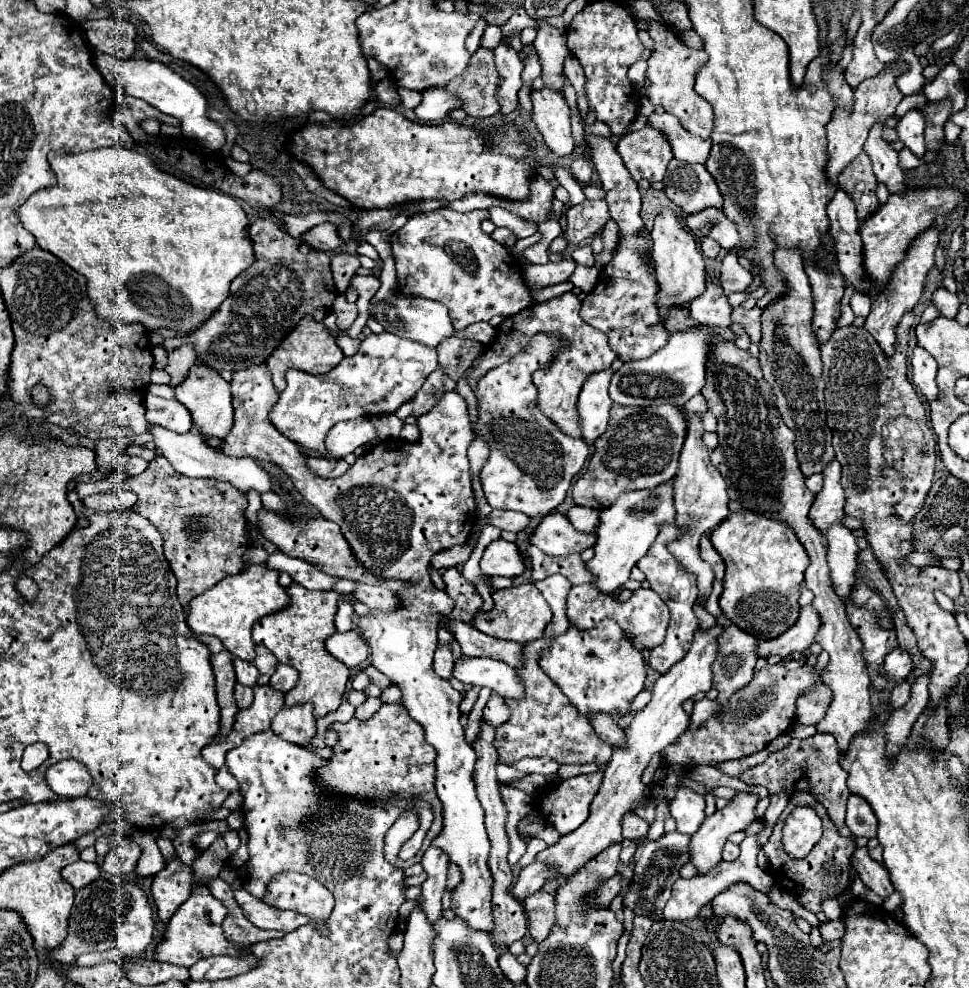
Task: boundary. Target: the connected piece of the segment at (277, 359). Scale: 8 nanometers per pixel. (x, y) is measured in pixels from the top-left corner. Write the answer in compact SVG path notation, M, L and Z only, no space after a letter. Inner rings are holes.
M303 317L301 325L297 325L283 341L283 345L279 345L279 349L275 349L275 353L271 353L271 357L267 359L267 369L273 377L273 385L275 389L281 393L285 389L285 371L287 369L299 369L311 375L321 375L321 373L329 373L331 367L337 367L343 359L343 351L337 347L335 337L331 335L331 331L323 325L313 321L311 317Z

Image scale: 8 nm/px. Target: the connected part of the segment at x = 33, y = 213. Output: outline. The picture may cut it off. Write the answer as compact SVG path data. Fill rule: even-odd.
M105 147L105 149L97 149L97 151L87 151L87 153L67 153L67 155L51 153L49 163L51 163L51 169L57 175L57 185L51 187L51 189L43 189L39 193L33 193L21 205L21 209L19 209L21 223L23 223L23 227L27 227L37 237L37 245L43 251L53 253L55 257L59 257L63 263L67 263L71 269L75 269L77 273L81 273L87 279L87 291L89 291L91 305L93 305L97 317L103 319L103 321L109 321L113 325L141 323L147 331L173 329L175 333L189 333L197 325L205 323L219 309L219 305L229 295L231 281L243 269L253 265L253 261L255 261L253 243L245 235L245 227L249 225L247 215L233 197L229 197L225 193L217 193L213 189L201 189L201 187L195 187L195 185L191 185L187 181L181 181L173 175L167 175L167 173L159 171L151 163L151 159L147 155L139 153L139 151L121 149L121 147Z

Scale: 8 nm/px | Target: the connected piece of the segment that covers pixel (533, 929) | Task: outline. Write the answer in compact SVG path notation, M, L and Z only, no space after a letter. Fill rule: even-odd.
M533 893L523 901L523 907L527 911L529 921L529 933L533 935L533 941L541 943L543 937L549 935L553 927L553 911L555 911L555 895L553 893Z

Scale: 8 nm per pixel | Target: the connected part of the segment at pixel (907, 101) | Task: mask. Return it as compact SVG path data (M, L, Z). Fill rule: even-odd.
M923 91L913 94L913 95L904 96L902 101L897 106L896 112L894 115L897 121L899 121L903 117L903 115L905 115L905 113L907 113L909 110L912 110L914 108L922 109L922 102L923 102L923 107L924 107L925 103L927 102L927 99Z

